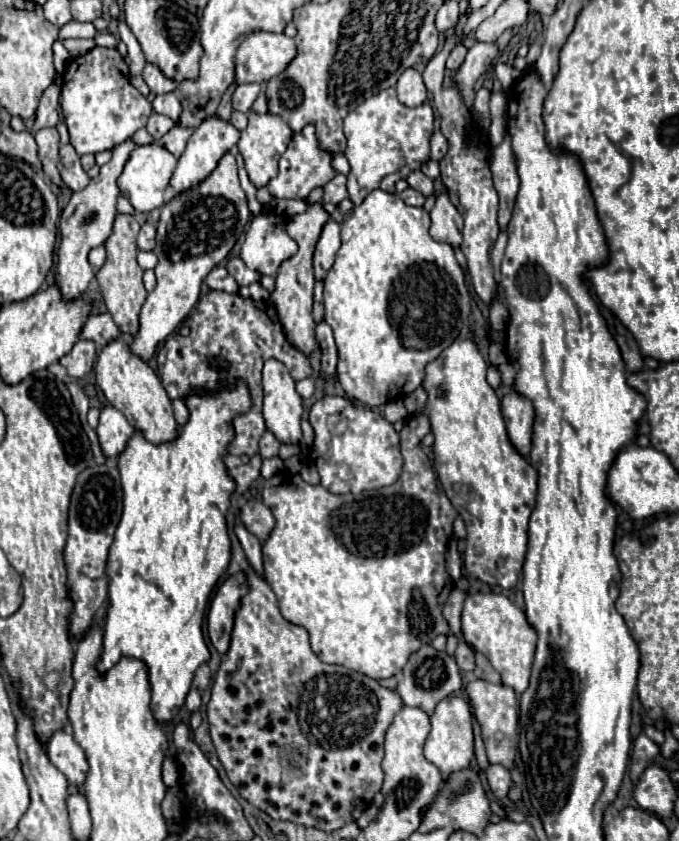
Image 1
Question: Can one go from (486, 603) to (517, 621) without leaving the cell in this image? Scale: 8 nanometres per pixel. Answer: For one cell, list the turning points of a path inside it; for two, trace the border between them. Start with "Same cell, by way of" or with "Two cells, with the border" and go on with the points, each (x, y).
Same cell, by way of (497, 599)

